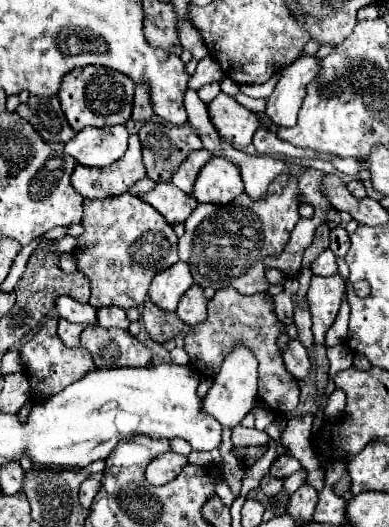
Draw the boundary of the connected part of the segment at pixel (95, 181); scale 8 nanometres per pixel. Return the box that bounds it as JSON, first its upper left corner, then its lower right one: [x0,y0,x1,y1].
[71,136,145,198]

